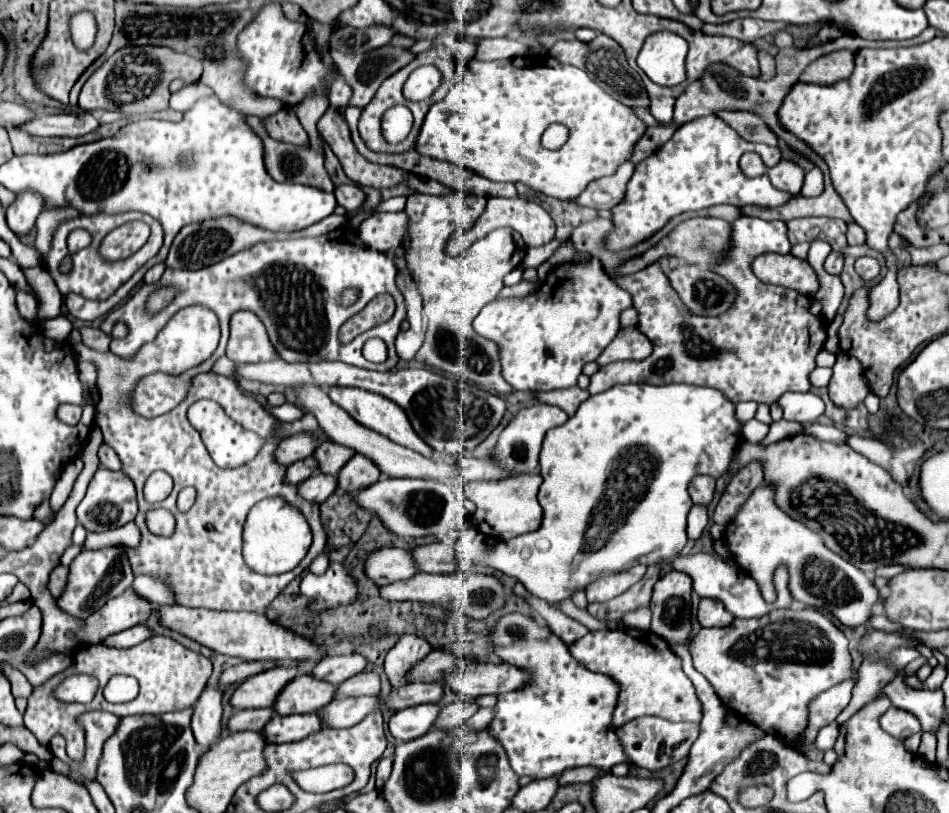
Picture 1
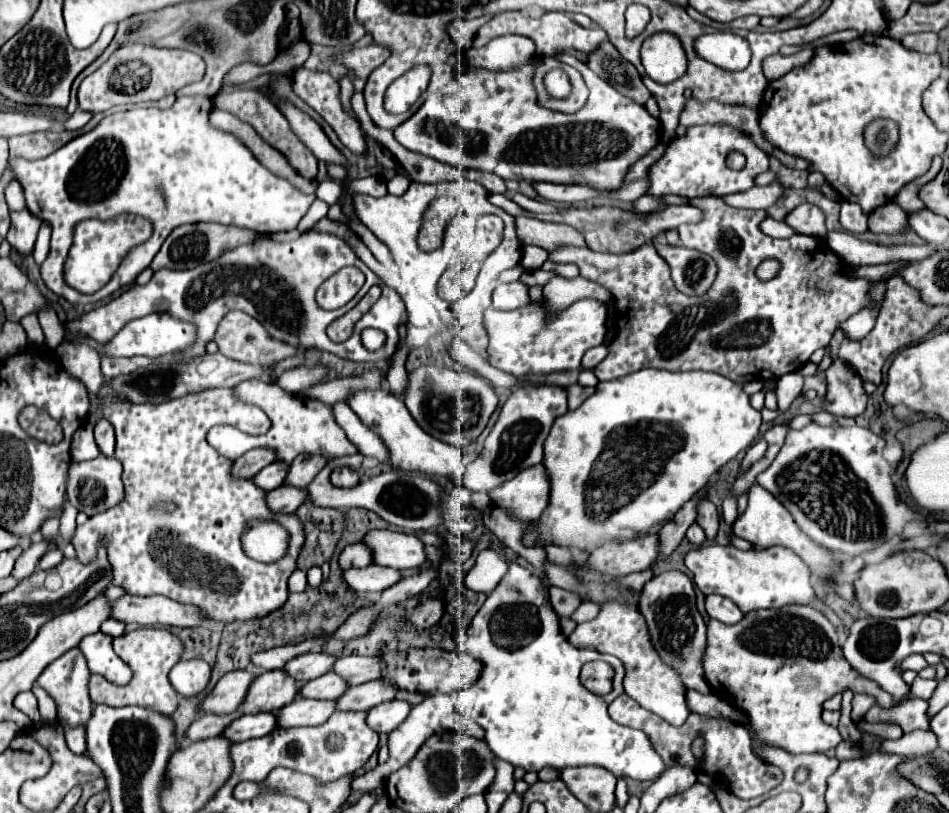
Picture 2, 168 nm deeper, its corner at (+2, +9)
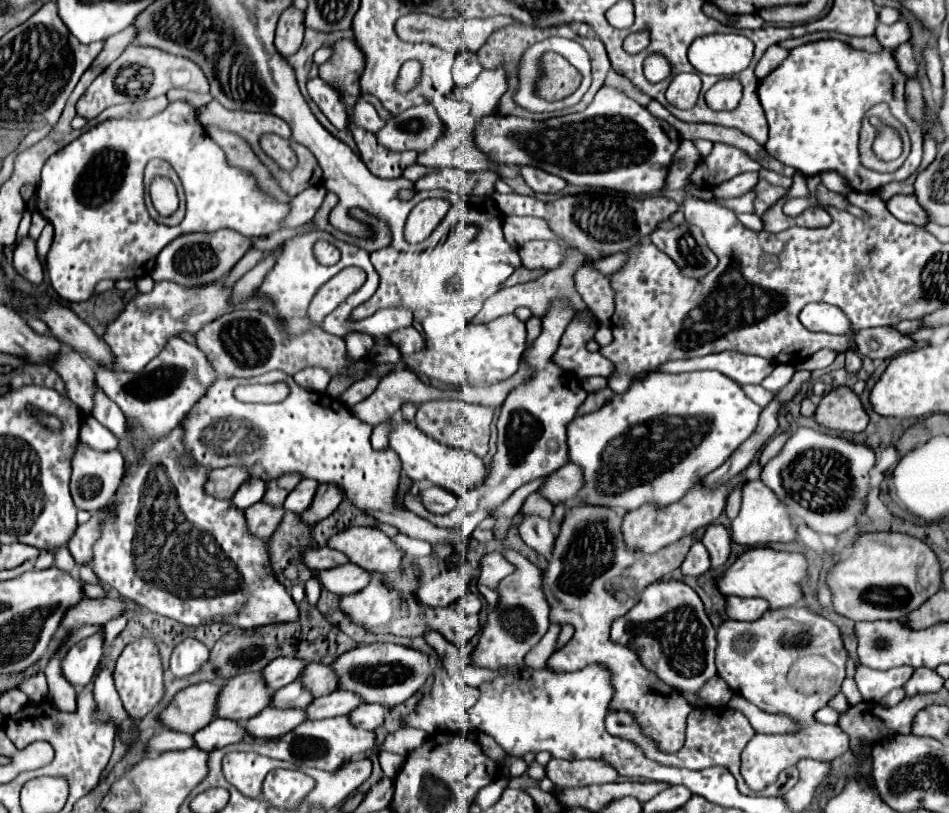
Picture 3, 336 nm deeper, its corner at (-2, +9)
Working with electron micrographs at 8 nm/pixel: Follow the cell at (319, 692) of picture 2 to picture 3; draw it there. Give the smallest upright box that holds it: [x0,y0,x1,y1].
[272,683,314,709]

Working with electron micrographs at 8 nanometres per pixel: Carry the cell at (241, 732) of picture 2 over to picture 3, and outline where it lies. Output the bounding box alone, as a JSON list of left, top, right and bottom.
[196,719,248,751]

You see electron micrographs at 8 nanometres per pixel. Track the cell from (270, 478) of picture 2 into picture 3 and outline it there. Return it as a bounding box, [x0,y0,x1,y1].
[232,477,266,509]

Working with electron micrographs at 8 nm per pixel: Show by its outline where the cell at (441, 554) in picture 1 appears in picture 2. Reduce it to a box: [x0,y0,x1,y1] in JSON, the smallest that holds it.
[364,531,426,569]

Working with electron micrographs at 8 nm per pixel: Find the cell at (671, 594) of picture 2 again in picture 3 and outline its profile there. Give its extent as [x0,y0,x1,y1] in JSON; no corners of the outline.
[612,579,716,691]

